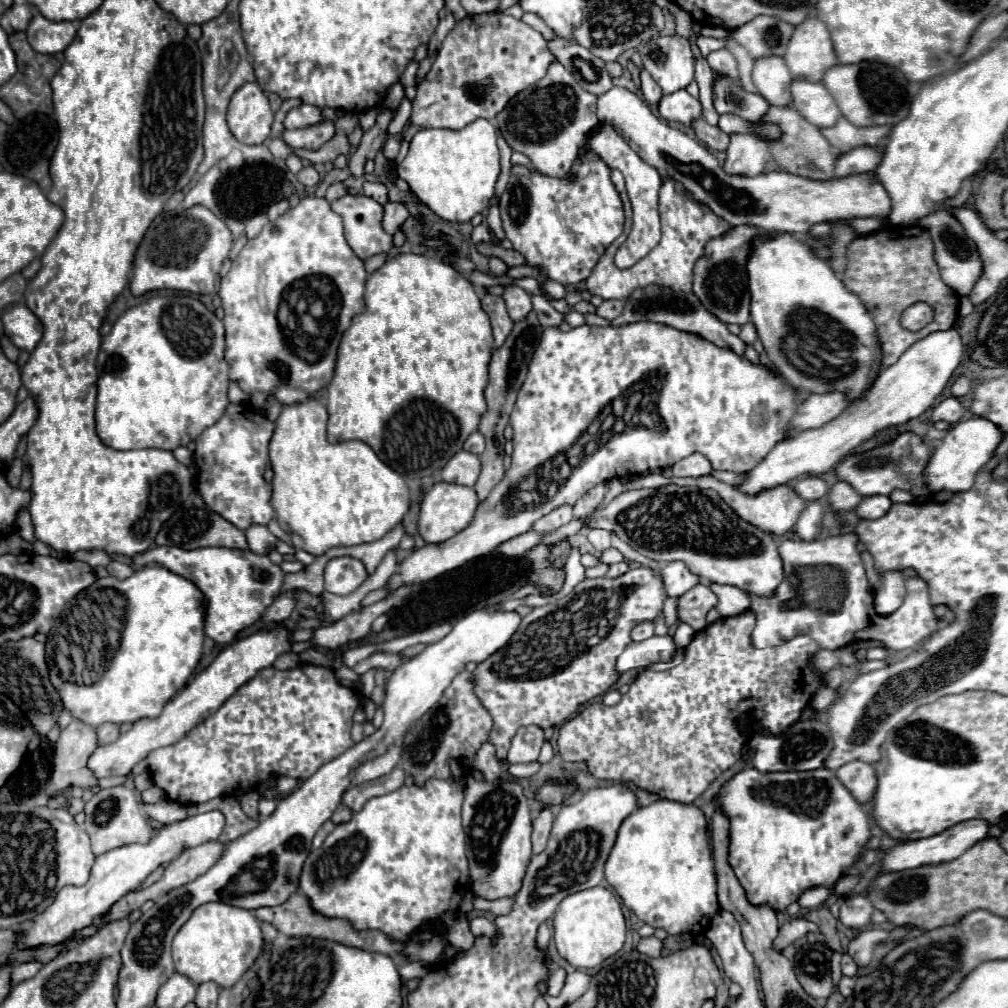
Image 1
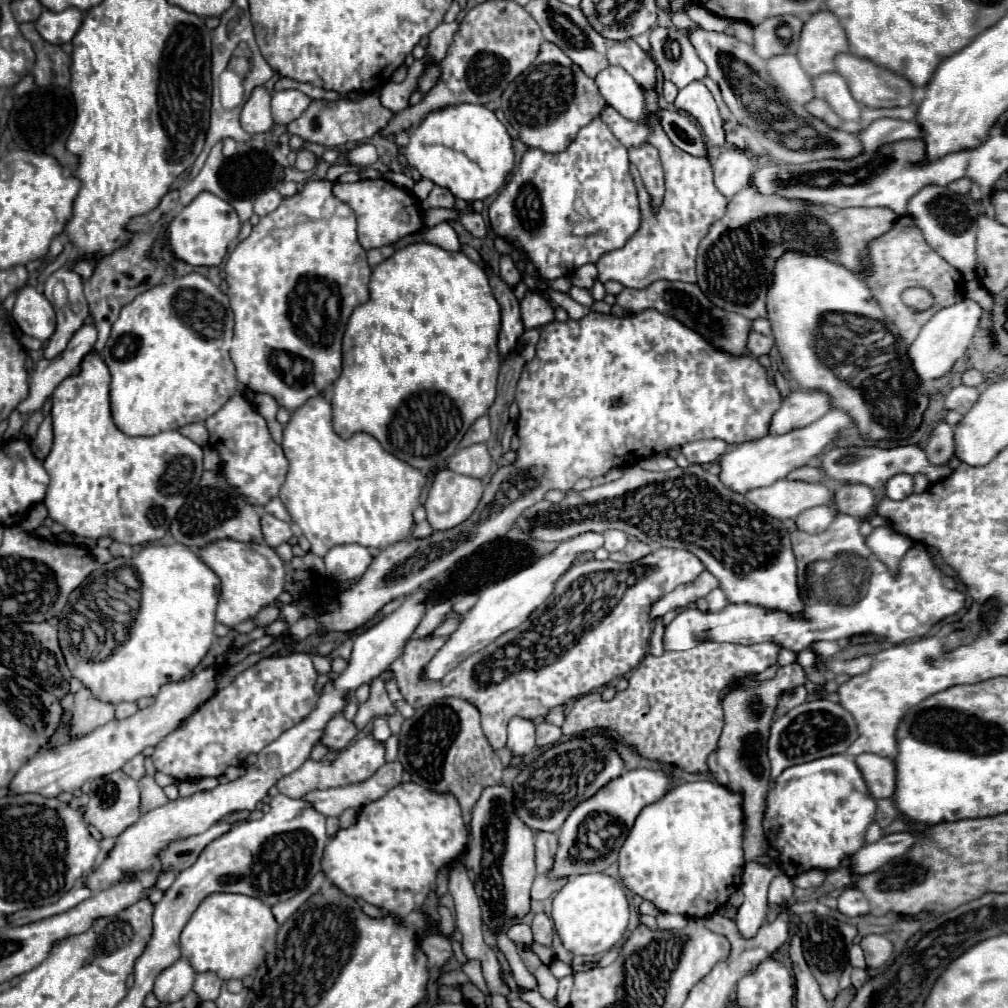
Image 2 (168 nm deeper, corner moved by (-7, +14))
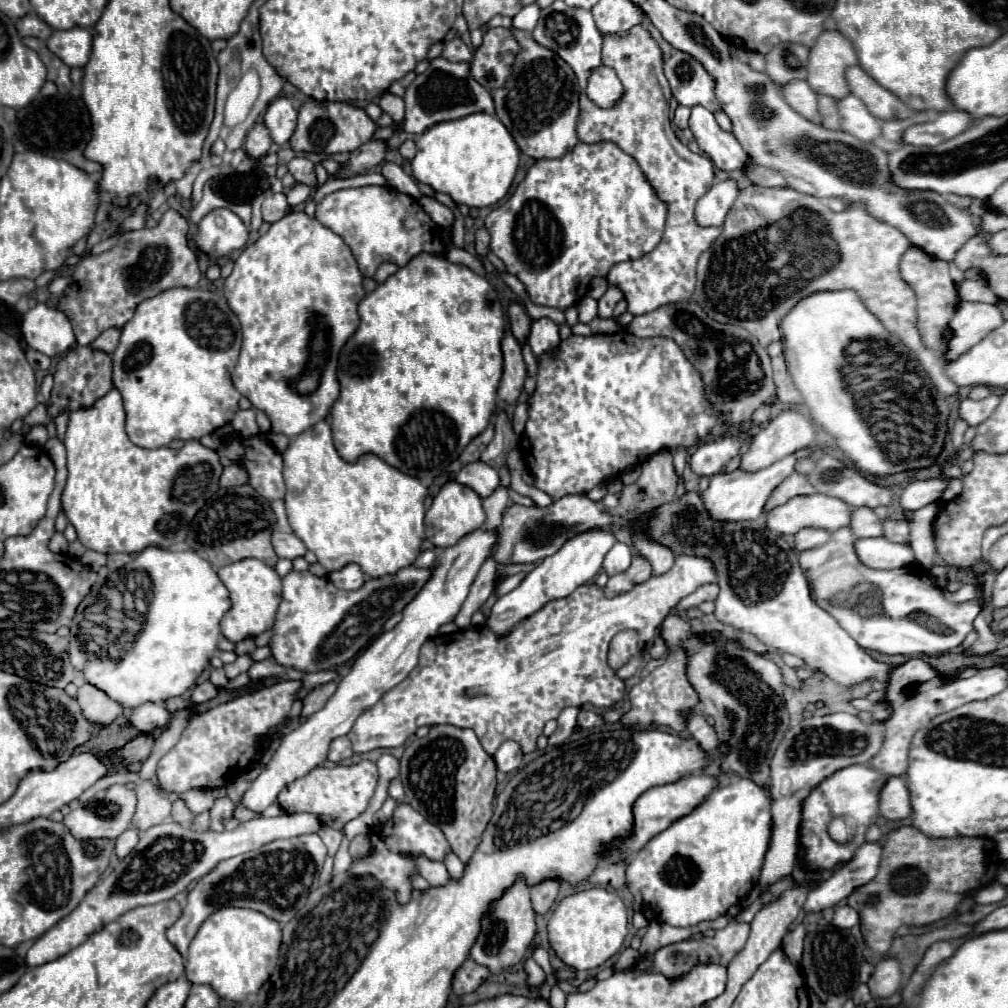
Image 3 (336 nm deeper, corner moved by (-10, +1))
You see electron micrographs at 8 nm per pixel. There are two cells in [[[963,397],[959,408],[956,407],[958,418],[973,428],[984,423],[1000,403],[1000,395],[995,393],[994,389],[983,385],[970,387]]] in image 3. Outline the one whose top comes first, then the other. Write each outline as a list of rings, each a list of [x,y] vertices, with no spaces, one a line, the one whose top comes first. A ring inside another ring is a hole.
[[[977,385],[967,389],[966,397],[974,400],[985,399],[985,397],[989,397],[989,395],[992,395],[993,392],[994,392],[994,389],[990,387]]]
[[[995,392],[985,399],[974,400],[966,396],[963,397],[959,408],[956,407],[958,418],[973,428],[978,427],[980,423],[984,423],[993,414],[997,404],[1000,403],[1000,395]]]

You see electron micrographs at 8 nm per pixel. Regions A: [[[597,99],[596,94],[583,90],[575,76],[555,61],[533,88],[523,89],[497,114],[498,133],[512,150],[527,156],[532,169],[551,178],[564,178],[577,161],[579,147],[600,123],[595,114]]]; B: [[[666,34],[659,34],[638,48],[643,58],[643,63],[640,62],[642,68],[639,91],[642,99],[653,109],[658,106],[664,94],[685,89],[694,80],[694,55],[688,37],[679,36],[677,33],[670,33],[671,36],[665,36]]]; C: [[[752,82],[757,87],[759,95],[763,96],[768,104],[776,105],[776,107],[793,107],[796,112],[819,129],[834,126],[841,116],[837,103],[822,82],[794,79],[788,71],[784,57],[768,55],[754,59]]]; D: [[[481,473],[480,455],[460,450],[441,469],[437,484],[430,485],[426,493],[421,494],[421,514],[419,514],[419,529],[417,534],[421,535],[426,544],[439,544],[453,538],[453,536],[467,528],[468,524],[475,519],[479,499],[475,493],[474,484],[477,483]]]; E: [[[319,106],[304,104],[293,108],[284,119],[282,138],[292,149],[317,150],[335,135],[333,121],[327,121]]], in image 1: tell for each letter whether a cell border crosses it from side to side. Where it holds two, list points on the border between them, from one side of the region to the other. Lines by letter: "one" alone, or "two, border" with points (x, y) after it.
A: one
B: two, border (642, 68), (660, 87), (663, 95)
C: two, border (794, 79), (789, 85), (790, 105)
D: two, border (438, 479), (456, 483), (473, 487)
E: two, border (326, 121), (320, 121), (304, 127), (286, 129)

